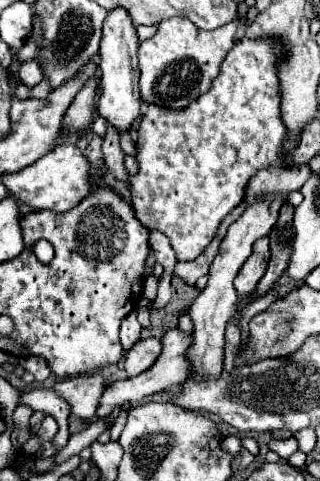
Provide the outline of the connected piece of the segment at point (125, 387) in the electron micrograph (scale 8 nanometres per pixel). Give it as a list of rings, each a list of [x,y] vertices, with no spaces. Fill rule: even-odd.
[[[169,329],[163,337],[163,351],[161,355],[157,357],[157,361],[153,363],[151,369],[147,369],[145,373],[137,375],[137,377],[129,377],[129,379],[123,379],[123,381],[115,381],[113,385],[105,387],[105,393],[103,393],[103,399],[97,407],[97,413],[95,413],[97,419],[104,419],[107,413],[111,413],[111,409],[123,401],[129,401],[129,403],[139,403],[143,397],[149,397],[157,391],[167,391],[171,387],[177,387],[181,385],[189,375],[191,375],[191,367],[189,367],[189,361],[187,361],[187,349],[191,345],[191,335],[185,335],[181,329]]]

